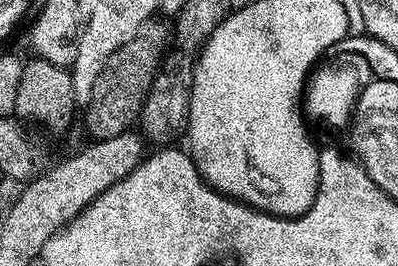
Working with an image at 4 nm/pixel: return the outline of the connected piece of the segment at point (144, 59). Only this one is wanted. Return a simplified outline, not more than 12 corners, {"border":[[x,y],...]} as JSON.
{"border":[[143,25],[99,69],[85,111],[94,140],[140,120],[171,27]]}

